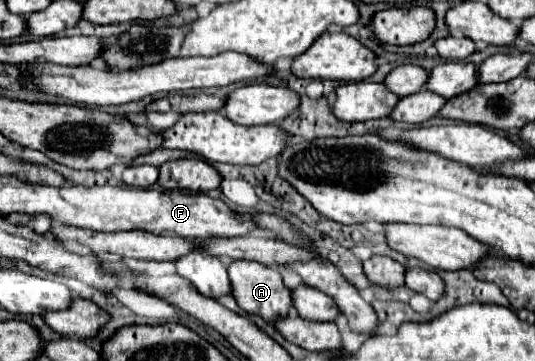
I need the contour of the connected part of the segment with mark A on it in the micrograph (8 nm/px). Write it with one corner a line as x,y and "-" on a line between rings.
233,261
229,267
229,279
233,283
233,297
237,305
241,305
243,311
263,317
267,323
273,323
275,319
287,317
293,307
293,293
287,289
281,281
281,275
271,271
269,267
255,263
255,261

